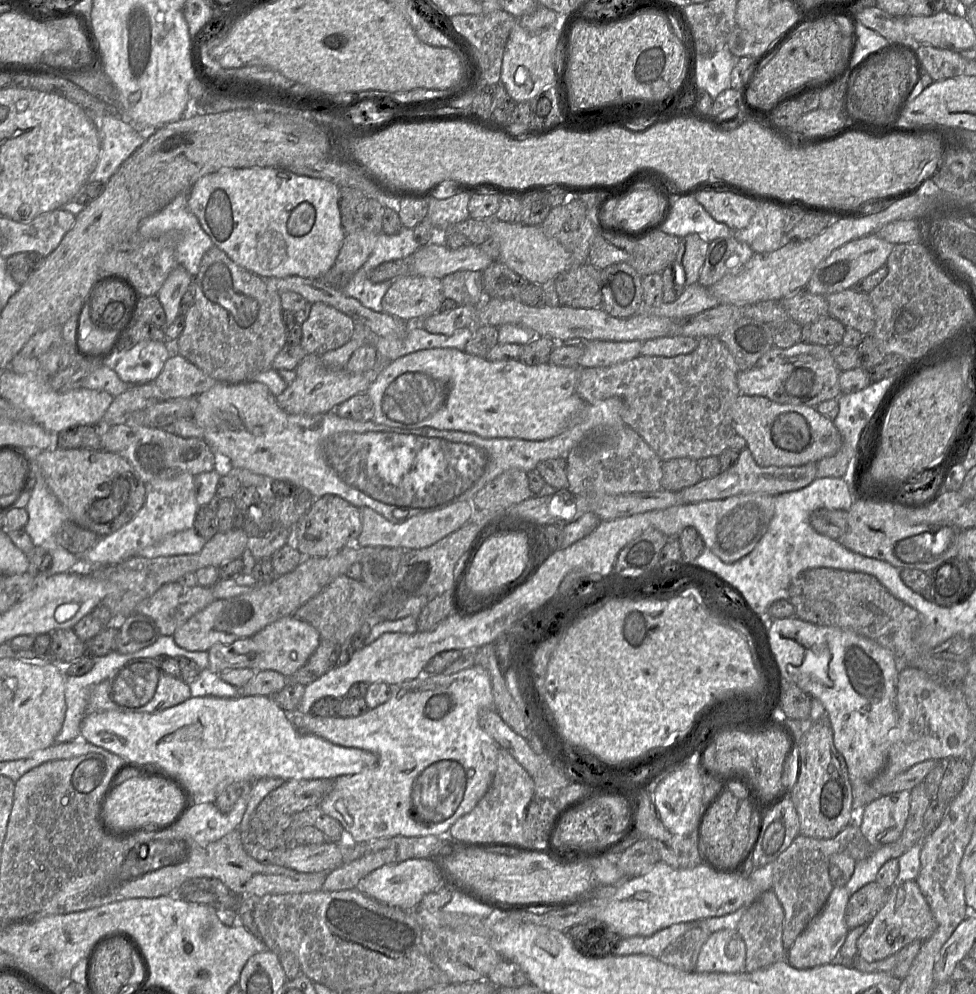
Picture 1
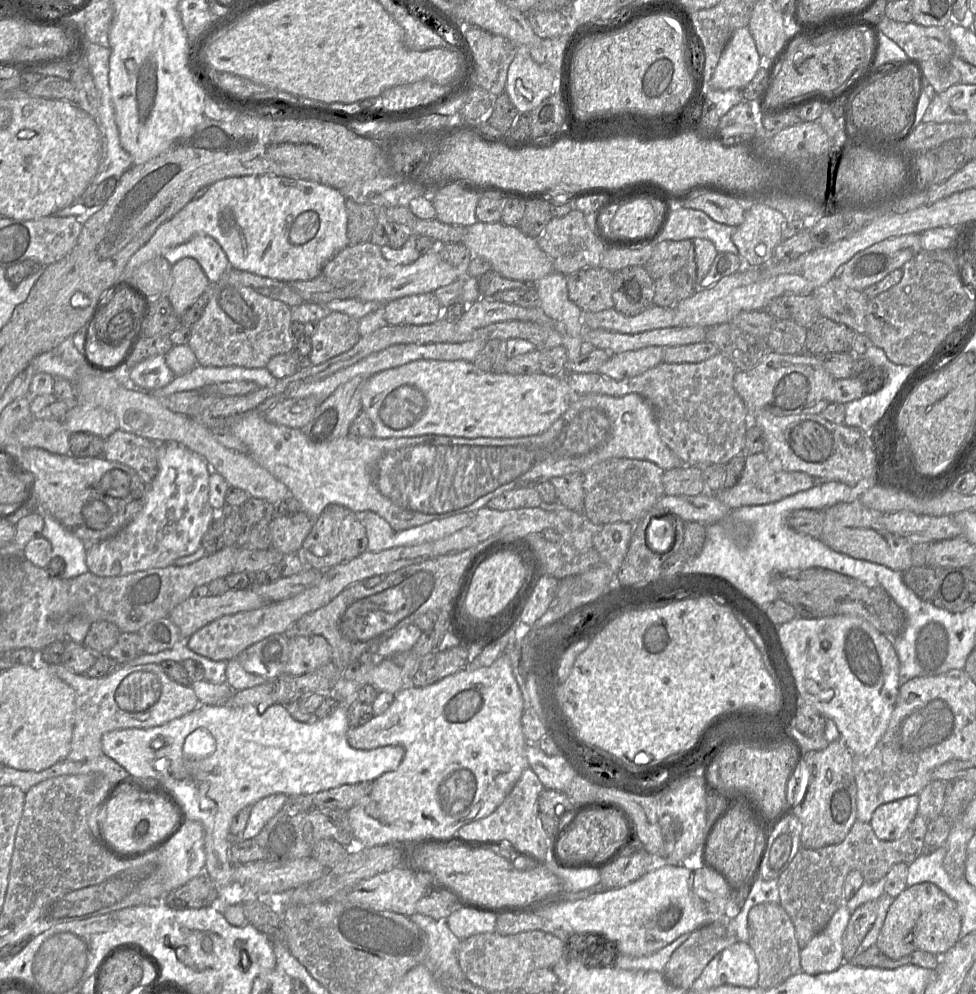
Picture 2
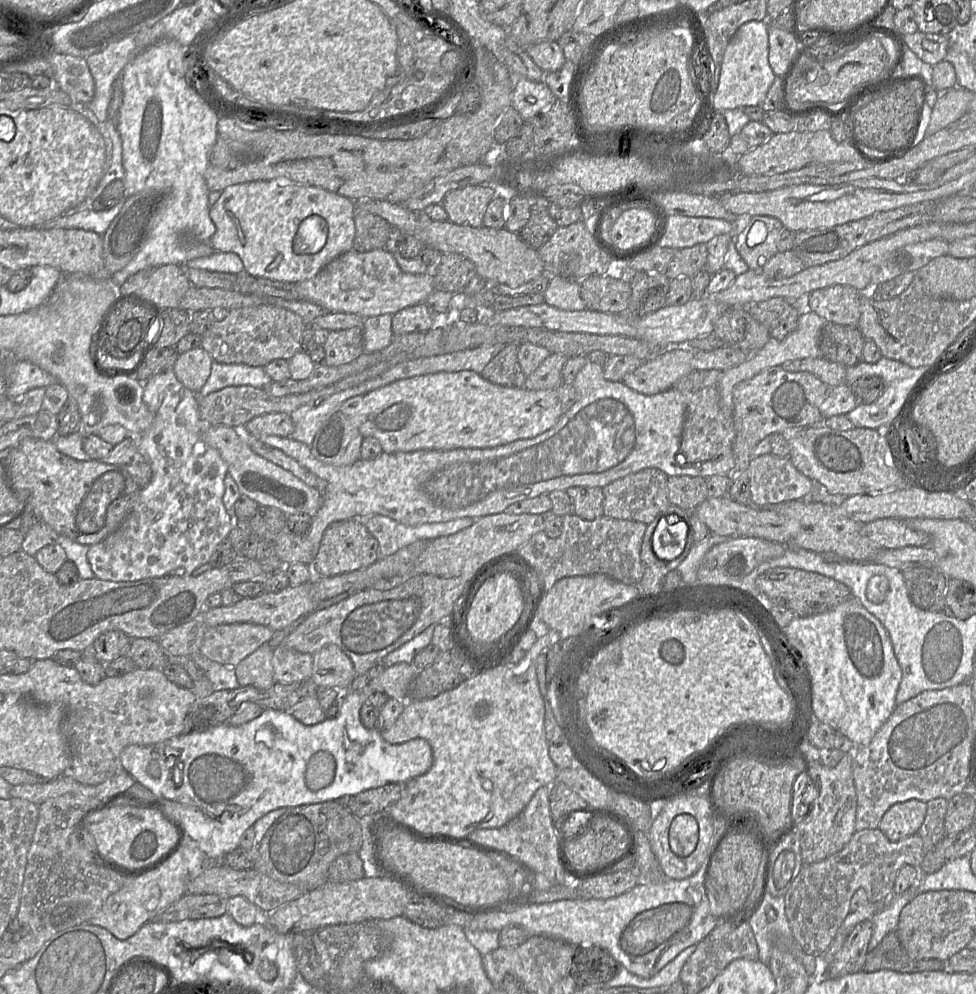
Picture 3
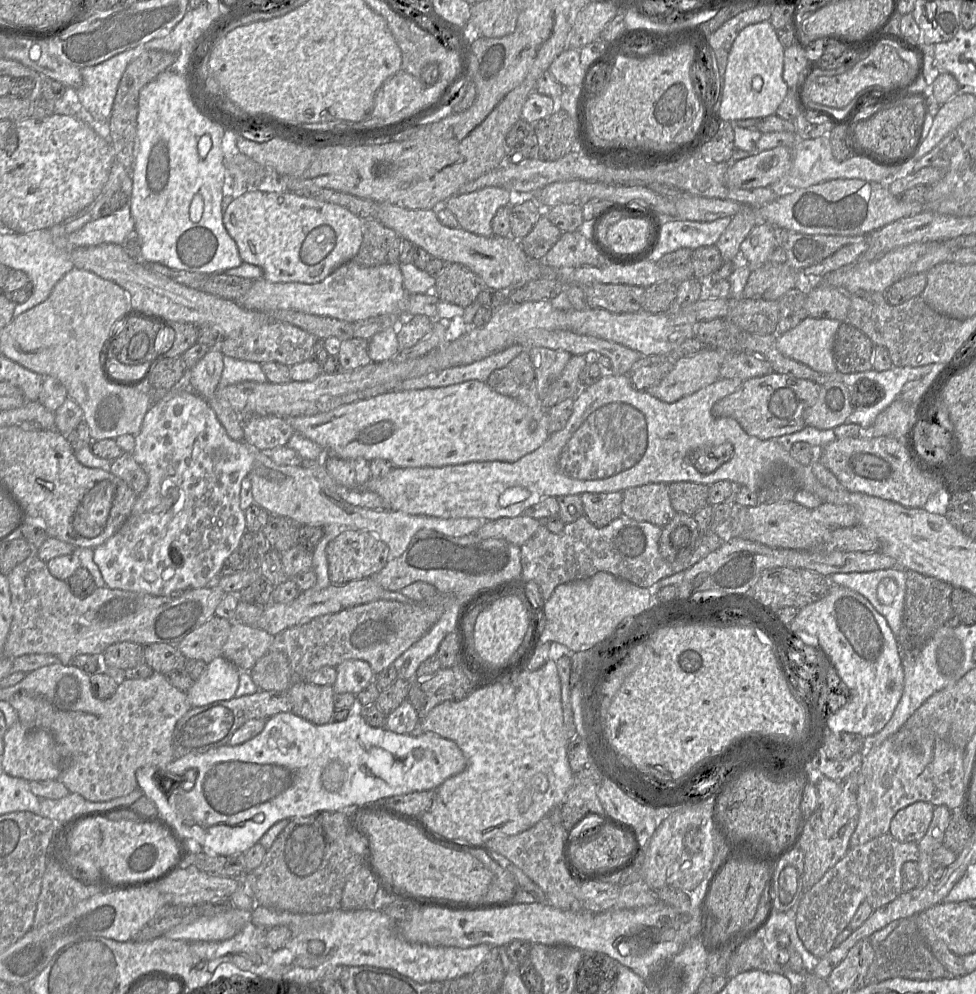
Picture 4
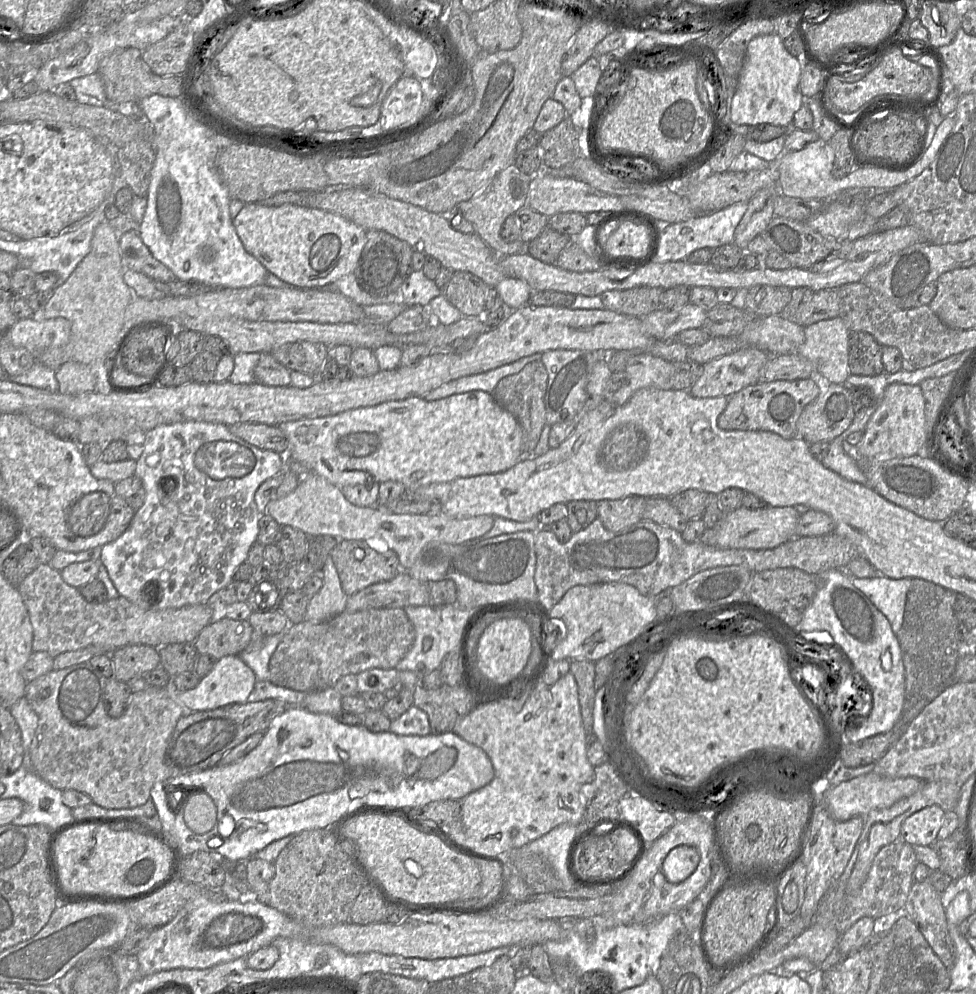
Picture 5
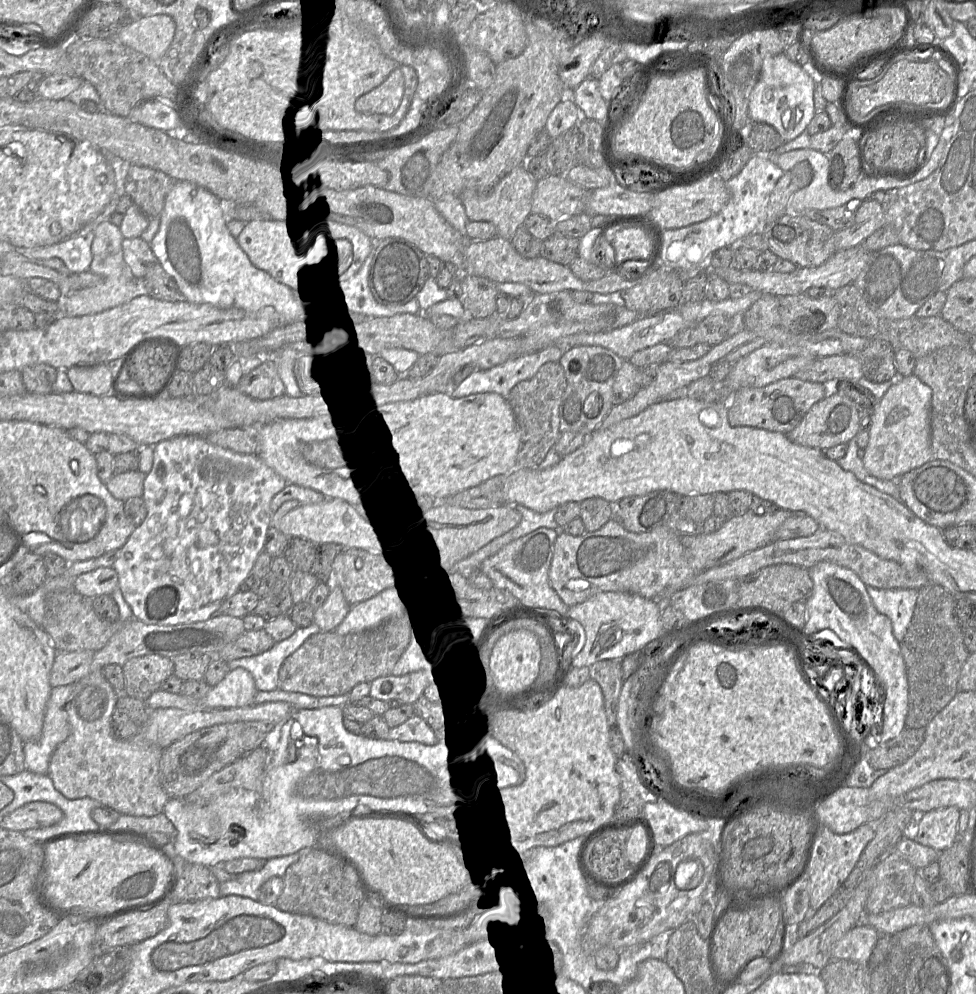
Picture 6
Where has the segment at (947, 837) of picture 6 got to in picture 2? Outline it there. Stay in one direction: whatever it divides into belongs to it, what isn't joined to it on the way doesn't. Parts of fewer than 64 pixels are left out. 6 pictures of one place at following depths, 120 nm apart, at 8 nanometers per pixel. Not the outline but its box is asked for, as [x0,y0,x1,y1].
[869,795,918,841]

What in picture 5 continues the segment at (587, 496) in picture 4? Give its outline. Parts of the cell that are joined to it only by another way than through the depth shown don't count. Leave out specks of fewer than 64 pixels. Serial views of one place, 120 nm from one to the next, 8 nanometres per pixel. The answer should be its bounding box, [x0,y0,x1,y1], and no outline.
[597,496,646,532]

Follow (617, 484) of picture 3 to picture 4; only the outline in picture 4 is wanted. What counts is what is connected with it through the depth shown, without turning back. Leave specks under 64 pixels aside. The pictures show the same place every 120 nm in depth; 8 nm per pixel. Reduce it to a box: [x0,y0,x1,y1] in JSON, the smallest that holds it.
[622,483,675,526]

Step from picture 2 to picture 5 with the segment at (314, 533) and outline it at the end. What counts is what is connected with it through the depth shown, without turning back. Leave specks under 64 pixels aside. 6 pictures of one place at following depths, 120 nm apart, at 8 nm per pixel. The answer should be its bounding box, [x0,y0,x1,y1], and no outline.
[330,540,402,596]

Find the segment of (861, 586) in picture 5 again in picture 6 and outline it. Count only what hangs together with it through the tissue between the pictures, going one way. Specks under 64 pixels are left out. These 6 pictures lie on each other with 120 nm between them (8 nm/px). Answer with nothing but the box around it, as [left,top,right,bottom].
[866,586,918,643]

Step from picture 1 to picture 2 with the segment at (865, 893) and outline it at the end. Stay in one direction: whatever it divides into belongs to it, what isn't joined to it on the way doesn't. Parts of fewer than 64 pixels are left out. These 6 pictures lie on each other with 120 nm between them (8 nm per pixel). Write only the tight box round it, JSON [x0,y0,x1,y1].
[843,901,877,962]

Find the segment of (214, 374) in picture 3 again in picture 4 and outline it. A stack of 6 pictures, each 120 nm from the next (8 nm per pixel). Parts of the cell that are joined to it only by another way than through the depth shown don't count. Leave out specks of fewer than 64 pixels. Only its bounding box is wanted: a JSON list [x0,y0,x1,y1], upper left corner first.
[218,356,268,388]

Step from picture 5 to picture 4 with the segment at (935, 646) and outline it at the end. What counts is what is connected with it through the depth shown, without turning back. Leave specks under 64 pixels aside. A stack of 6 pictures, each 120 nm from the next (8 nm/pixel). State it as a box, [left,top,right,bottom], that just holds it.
[897,571,953,653]

